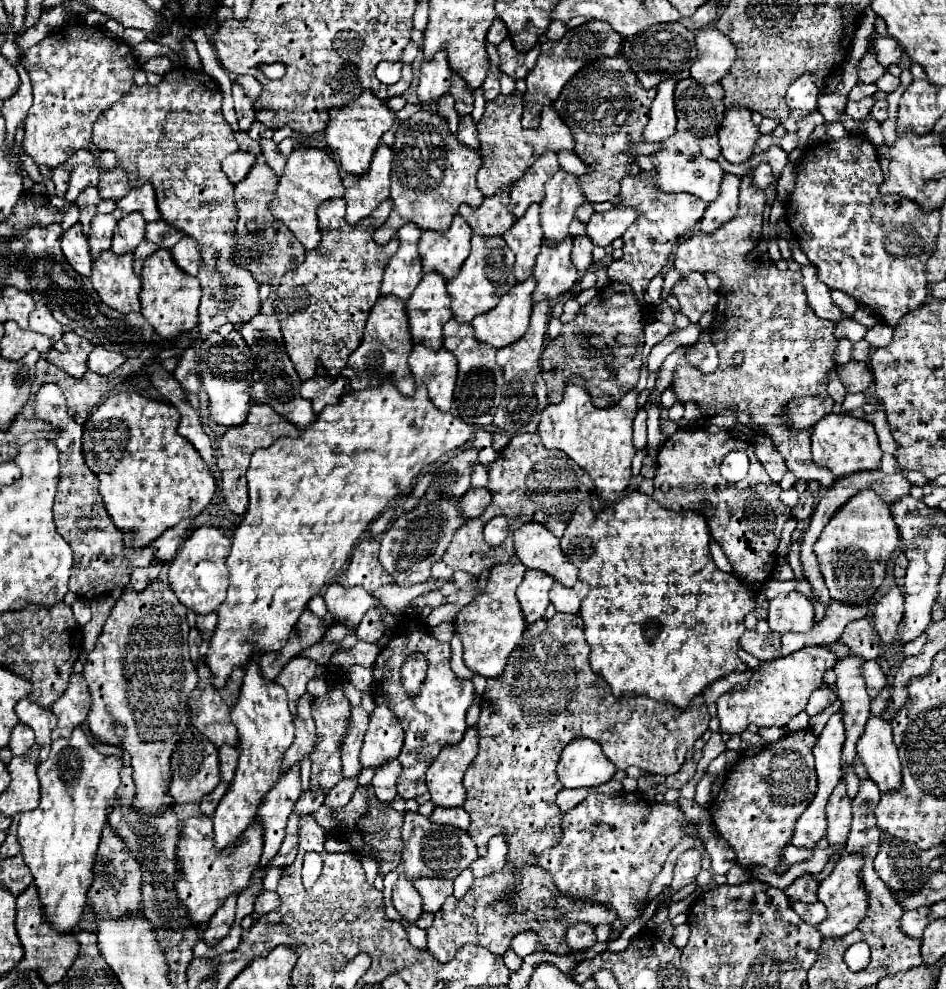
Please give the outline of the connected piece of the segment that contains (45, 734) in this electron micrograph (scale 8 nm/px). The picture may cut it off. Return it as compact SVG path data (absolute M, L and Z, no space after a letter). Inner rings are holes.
M22 699L16 705L16 715L18 715L20 723L34 729L36 745L40 747L40 761L44 761L50 753L50 743L52 743L50 733L58 725L58 719L54 717L54 713L50 709L44 709L44 707L32 703L30 699Z

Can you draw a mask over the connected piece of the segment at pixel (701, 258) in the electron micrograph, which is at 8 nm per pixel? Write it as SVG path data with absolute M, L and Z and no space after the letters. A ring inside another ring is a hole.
M750 173L742 177L740 185L740 209L736 217L722 227L718 227L714 233L706 235L702 231L694 233L692 237L684 239L676 247L676 259L674 267L680 273L700 271L700 273L716 273L722 279L720 287L720 301L714 311L714 323L710 327L712 341L718 349L720 355L720 365L712 375L700 373L696 367L686 367L686 359L682 359L676 367L676 383L674 383L674 393L680 403L686 401L696 401L698 407L702 409L704 417L714 417L722 413L726 407L738 407L740 411L748 411L752 415L752 423L762 427L766 435L774 441L776 449L782 453L788 469L794 473L798 481L818 481L824 487L830 487L834 483L834 473L826 467L816 467L816 463L810 457L810 431L806 433L790 433L782 425L782 409L786 407L786 401L794 397L804 397L804 395L818 395L826 391L828 377L826 371L834 367L834 349L838 341L834 339L834 323L820 319L814 309L808 303L806 291L802 287L802 273L794 271L780 271L772 263L754 263L746 261L748 253L754 249L756 241L760 239L760 231L764 225L764 207L766 207L766 193L760 189L754 189L750 185ZM736 351L744 353L744 361L740 365L732 363L732 357Z

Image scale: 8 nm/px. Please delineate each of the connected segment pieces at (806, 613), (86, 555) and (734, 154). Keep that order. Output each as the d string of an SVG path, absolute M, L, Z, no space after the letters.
M798 591L782 593L770 601L768 625L772 631L778 633L788 633L788 631L806 633L816 625L814 605L808 597L804 597Z
M44 383L34 399L34 413L38 419L48 421L52 427L58 427L56 435L50 441L60 451L60 481L56 489L56 501L53 516L56 529L62 531L62 537L74 549L74 567L70 573L68 589L84 599L94 599L104 593L110 593L116 587L126 587L130 573L136 567L146 567L152 561L152 551L140 551L124 545L124 533L116 529L112 517L104 507L104 501L98 493L98 477L88 469L82 455L82 431L84 425L76 423L66 409L64 391L54 383Z
M730 109L722 121L722 129L718 131L720 151L726 161L740 165L754 155L754 145L760 137L758 127L750 119L748 109Z

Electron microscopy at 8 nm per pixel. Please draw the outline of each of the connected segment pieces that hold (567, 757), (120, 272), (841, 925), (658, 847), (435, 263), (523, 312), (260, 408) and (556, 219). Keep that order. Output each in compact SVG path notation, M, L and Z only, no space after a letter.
M592 739L566 745L558 761L558 779L564 787L596 787L612 779L616 767Z
M104 251L92 263L92 285L98 291L100 299L120 311L120 313L138 313L140 311L140 279L132 271L134 255L114 255Z
M844 853L836 861L832 873L820 883L818 899L828 907L828 919L822 925L818 925L822 937L842 937L846 933L852 933L858 927L858 923L866 917L870 903L862 883L862 865L864 853Z
M596 793L564 813L562 839L542 853L538 865L552 873L564 895L614 909L618 921L630 925L646 917L650 885L682 835L684 813L672 803L652 803L636 793Z
M454 215L448 231L438 233L426 229L418 241L424 273L438 271L444 279L450 279L470 253L470 237L472 229L466 225L462 215Z
M530 275L526 281L516 283L514 289L504 293L494 309L474 317L472 325L478 341L488 343L496 349L518 341L528 329L534 285L534 275Z
M252 405L246 423L230 427L218 449L216 449L216 465L220 469L220 477L222 477L222 497L226 499L228 507L236 513L236 515L244 515L246 513L246 505L248 505L248 485L246 485L246 469L250 463L250 457L256 449L260 447L270 447L278 437L286 435L286 437L298 437L300 429L286 421L284 417L280 417L270 405Z
M560 169L548 183L546 195L540 203L540 221L544 237L560 241L568 235L568 227L576 215L576 209L586 201L584 191L578 185L578 177Z

